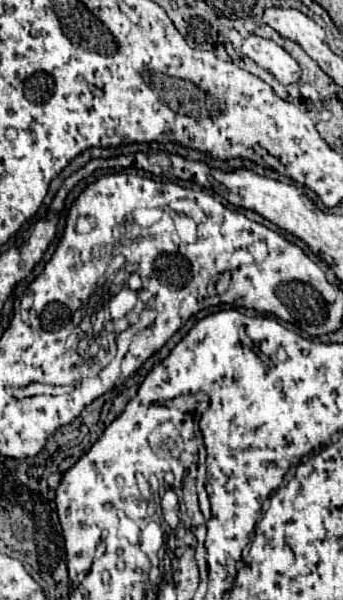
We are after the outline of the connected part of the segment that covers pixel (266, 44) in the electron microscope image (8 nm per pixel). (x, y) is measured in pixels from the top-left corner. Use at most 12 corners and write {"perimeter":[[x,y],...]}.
{"perimeter":[[252,34],[242,52],[280,84],[300,80],[298,62],[272,40]]}

